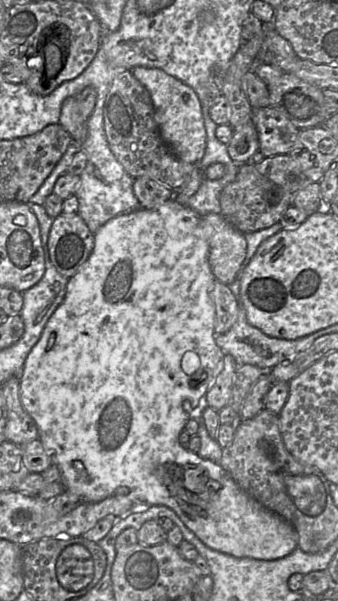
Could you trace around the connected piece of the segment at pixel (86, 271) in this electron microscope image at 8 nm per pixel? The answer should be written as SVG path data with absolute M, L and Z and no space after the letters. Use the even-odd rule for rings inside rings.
M170 199L151 209L139 207L129 213L117 215L114 218L108 220L97 230L96 233L94 233L94 247L91 254L89 255L87 260L80 266L78 271L71 278L69 278L66 287L66 294L62 303L58 306L58 308L55 310L55 312L51 315L51 317L47 321L42 331L40 339L32 348L32 350L30 351L29 355L25 360L23 370L20 374L20 399L24 409L33 418L33 420L37 425L38 439L41 441L42 445L51 456L52 464L55 464L60 470L65 490L68 490L78 495L81 498L81 501L93 503L99 502L109 496L124 495L128 499L130 499L133 503L146 503L150 506L164 505L171 508L179 516L179 518L182 520L182 522L185 524L187 528L189 528L206 546L215 551L241 558L254 558L259 560L280 559L289 555L298 547L298 533L295 530L295 528L280 515L264 507L260 502L258 502L255 498L253 498L250 494L248 494L245 490L243 490L233 480L233 478L221 467L219 463L209 459L204 459L200 457L197 453L183 448L178 441L178 436L180 432L183 429L185 429L187 421L191 417L193 417L202 406L204 396L207 393L212 382L215 380L216 376L221 371L223 366L224 355L227 354L217 345L215 341L216 313L214 302L211 299L211 288L216 279L212 273L209 264L207 243L204 240L204 238L200 236L200 227L199 227L200 217L201 216L197 212L192 210L187 205L180 204L176 202L174 199ZM189 351L192 351L199 356L201 364L199 370L192 376L187 375L182 370L182 358L184 354Z

